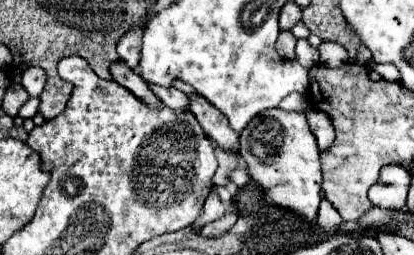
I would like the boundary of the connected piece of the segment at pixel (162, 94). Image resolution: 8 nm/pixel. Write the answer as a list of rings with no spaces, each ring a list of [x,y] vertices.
[[[149,84],[151,86],[151,90],[153,90],[153,94],[159,98],[159,100],[163,100],[169,108],[187,108],[189,106],[189,100],[187,100],[187,94],[183,94],[181,90],[177,90],[177,88],[167,88],[167,86],[157,86],[157,84]]]

